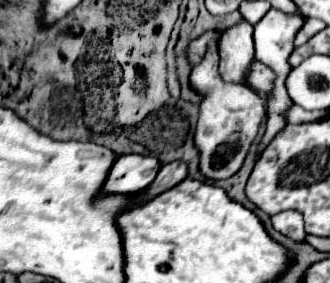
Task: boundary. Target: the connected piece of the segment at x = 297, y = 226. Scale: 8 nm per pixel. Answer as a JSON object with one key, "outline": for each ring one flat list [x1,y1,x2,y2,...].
{"outline":[[280,211,280,215,272,215,272,225,276,231,290,235,296,241,306,239,304,221,300,211]]}

